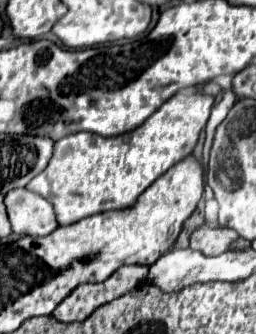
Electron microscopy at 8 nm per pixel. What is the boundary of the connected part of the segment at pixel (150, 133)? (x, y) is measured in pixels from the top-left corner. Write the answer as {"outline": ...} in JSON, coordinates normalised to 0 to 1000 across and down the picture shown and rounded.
{"outline":[[[695,272],[523,392],[453,410],[398,410],[344,392],[266,404],[211,428],[188,500],[141,524],[102,566],[211,614],[227,674],[273,674],[406,632],[500,626],[578,554],[758,452],[820,350],[828,308],[836,290],[820,284]]]}

